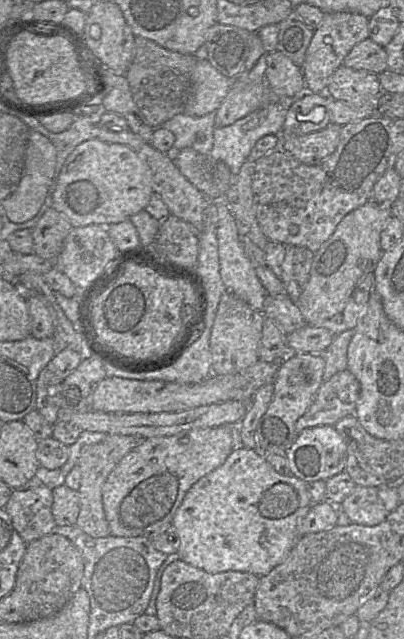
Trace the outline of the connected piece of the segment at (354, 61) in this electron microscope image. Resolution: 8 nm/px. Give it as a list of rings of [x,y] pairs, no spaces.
[[[368,38],[351,49],[343,65],[354,70],[381,74],[388,68],[387,53],[384,47]]]

